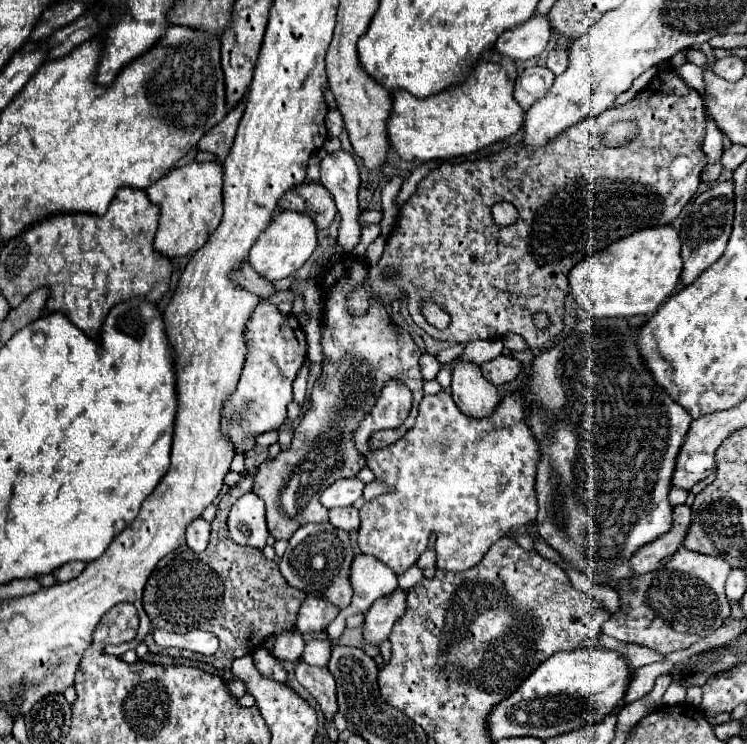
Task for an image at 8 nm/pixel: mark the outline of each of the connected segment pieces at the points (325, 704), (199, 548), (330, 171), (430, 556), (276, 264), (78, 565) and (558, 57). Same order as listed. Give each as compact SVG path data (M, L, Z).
M303 660L295 666L295 676L303 688L319 702L325 718L333 720L337 712L337 698L335 698L335 680L327 666L309 666Z
M203 518L193 520L185 532L187 534L187 546L193 552L203 552L207 548L207 542L209 542L209 530L211 530L211 524L205 522Z
M345 150L327 154L321 160L321 184L333 194L333 198L337 202L337 210L341 214L341 226L339 226L337 242L347 252L351 252L353 246L361 238L361 230L357 224L359 170L357 170L355 158Z
M432 534L429 541L429 550L421 556L421 560L417 560L417 566L421 568L421 570L425 570L425 568L435 568L436 564L436 554L434 548L435 537Z
M279 210L277 216L273 216L269 228L261 232L257 242L253 244L249 252L249 264L265 278L277 282L281 278L293 276L313 254L317 248L317 224L311 216L303 212L293 212L293 210Z
M76 561L59 566L59 568L57 568L55 572L51 572L51 574L55 576L57 582L69 582L69 580L75 578L83 568L85 568L85 562Z
M553 48L551 52L549 52L549 56L547 56L547 68L555 74L555 76L559 76L559 74L563 74L565 70L567 70L567 58L569 58L569 52L567 52L567 48Z

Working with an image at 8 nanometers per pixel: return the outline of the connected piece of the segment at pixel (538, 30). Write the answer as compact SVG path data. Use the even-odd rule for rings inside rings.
M531 16L525 24L503 32L495 44L495 52L511 58L513 62L525 62L543 52L551 38L549 20Z

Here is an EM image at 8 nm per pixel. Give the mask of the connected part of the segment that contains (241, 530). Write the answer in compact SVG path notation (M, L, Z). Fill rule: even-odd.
M253 492L243 494L231 508L227 518L229 536L237 544L247 544L263 550L265 540L269 536L265 526L265 506L259 496Z

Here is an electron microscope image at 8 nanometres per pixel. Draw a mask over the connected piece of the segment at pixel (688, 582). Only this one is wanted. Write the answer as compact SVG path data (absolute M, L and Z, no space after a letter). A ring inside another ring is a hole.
M679 548L661 568L615 582L619 594L619 610L603 624L603 632L621 640L647 646L659 654L685 650L693 642L707 638L719 626L729 622L729 600L725 598L725 580L731 566L717 556L705 556L687 548Z

